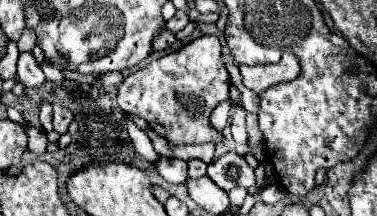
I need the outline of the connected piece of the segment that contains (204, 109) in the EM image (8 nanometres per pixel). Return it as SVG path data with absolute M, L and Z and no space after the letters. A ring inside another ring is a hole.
M200 36L182 46L178 52L150 62L122 82L122 110L144 118L156 134L172 144L212 142L214 132L210 126L206 128L204 136L200 136L200 128L206 126L206 118L212 114L212 110L220 102L228 100L230 76L220 60L220 54L218 36ZM192 134L198 138L192 138Z

